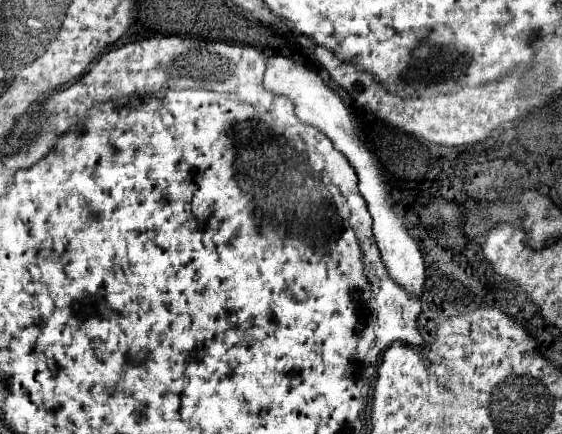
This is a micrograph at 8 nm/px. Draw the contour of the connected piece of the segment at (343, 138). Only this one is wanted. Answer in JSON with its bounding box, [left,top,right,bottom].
[266,55,426,299]

